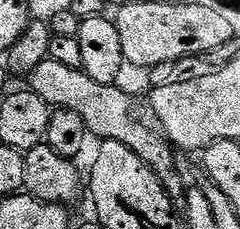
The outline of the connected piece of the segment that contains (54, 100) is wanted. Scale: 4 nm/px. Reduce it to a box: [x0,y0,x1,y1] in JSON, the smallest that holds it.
[26,60,186,203]

